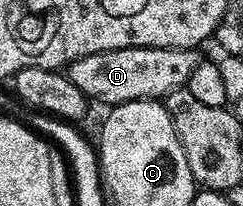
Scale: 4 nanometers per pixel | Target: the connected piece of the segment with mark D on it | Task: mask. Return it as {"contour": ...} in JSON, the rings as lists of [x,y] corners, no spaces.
{"contour":[[[134,46],[117,48],[109,52],[97,52],[93,56],[81,56],[71,63],[69,76],[88,100],[95,99],[108,108],[138,98],[166,99],[173,91],[186,87],[193,68],[201,61],[198,49],[153,48]]]}

